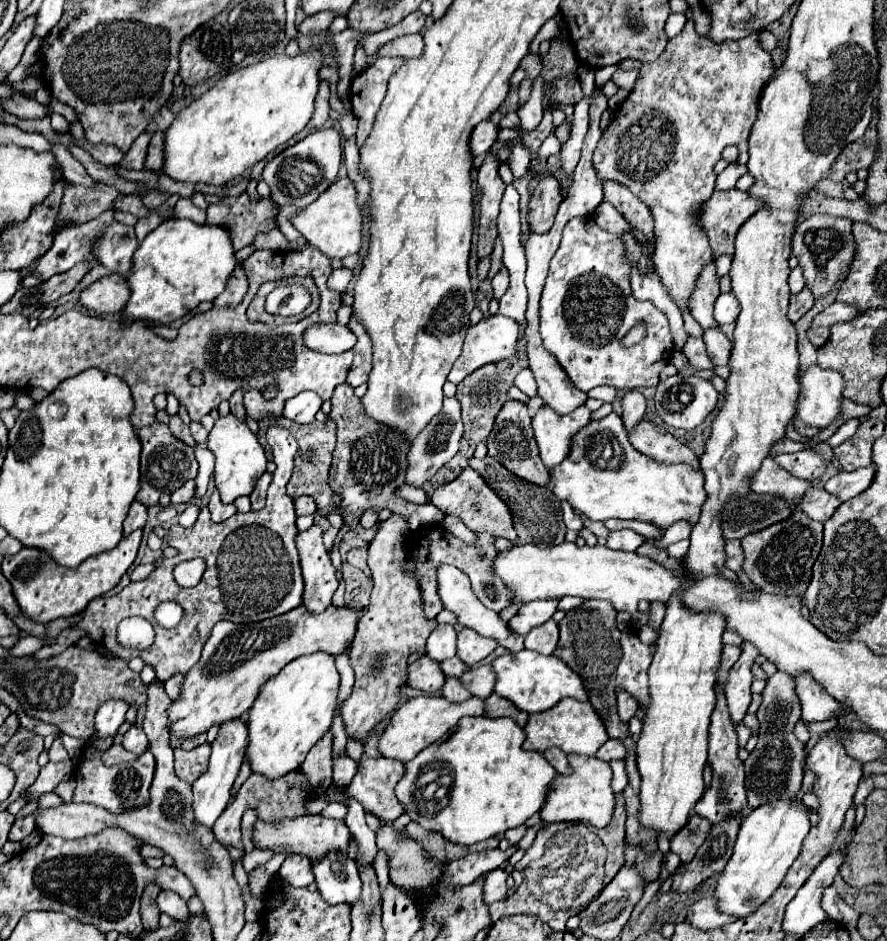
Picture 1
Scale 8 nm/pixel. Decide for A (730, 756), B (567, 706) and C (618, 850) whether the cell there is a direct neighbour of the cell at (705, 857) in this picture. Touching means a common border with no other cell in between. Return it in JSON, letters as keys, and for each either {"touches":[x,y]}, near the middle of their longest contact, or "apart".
{"A":{"touches":[726,817]},"B":"apart","C":"apart"}

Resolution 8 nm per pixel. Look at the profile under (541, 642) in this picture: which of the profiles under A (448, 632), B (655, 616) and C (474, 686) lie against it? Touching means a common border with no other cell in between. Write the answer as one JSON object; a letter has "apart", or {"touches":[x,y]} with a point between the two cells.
{"A":"apart","B":"apart","C":"apart"}

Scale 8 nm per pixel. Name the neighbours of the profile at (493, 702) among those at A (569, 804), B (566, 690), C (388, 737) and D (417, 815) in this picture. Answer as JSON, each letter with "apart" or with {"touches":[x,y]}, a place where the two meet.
{"A":"apart","B":{"touches":[511,701]},"C":{"touches":[484,707]},"D":{"touches":[505,717]}}

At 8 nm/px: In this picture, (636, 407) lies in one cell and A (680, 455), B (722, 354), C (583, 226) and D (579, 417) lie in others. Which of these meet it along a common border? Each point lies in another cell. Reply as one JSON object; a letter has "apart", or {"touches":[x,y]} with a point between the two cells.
{"A":{"touches":[634,425]},"B":"apart","C":{"touches":[631,389]},"D":"apart"}

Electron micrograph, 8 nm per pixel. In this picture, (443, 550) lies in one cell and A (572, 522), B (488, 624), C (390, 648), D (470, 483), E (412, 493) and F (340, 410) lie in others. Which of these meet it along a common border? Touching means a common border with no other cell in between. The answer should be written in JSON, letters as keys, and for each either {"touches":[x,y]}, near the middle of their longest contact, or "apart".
{"A":"apart","B":{"touches":[470,587]},"C":{"touches":[422,601]},"D":{"touches":[487,532]},"E":"apart","F":{"touches":[425,525]}}

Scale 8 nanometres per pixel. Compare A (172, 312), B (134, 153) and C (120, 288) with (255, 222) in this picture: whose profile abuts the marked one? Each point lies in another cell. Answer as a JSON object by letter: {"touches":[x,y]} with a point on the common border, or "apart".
{"A":{"touches":[226,232]},"B":"apart","C":"apart"}

